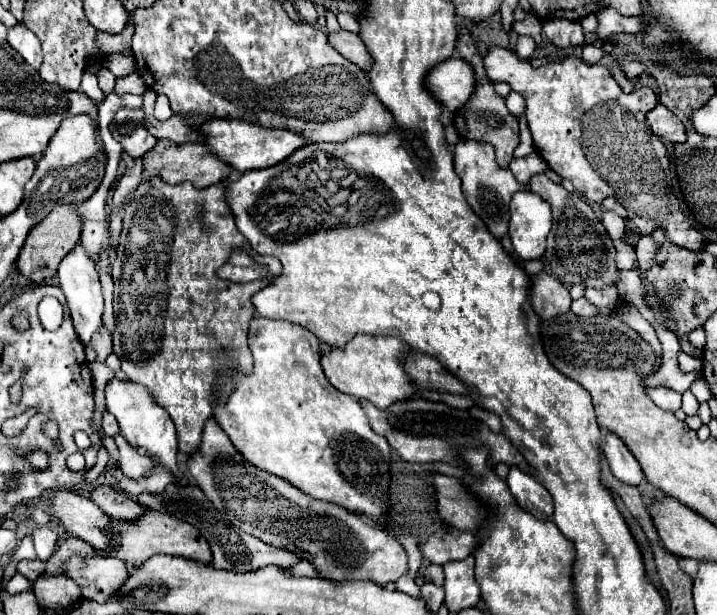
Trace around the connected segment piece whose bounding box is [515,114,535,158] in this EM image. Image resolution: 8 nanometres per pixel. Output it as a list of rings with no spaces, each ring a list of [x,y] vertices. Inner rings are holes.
[[[525,114],[517,116],[517,120],[519,120],[521,144],[515,148],[515,158],[523,158],[523,156],[531,154],[535,148],[533,148],[533,140],[531,140],[531,132],[529,132],[529,126],[527,126],[527,120],[525,120]]]

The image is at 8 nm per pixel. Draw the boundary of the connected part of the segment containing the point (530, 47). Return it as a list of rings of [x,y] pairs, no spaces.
[[[519,36],[517,40],[517,50],[515,50],[517,56],[529,58],[535,50],[537,50],[537,44],[535,44],[535,40],[533,40],[531,36]]]

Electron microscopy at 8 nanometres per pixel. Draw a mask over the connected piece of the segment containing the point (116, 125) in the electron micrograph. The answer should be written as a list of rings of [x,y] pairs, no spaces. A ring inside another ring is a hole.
[[[119,108],[111,122],[111,134],[133,158],[141,158],[159,142],[145,128],[143,108]]]

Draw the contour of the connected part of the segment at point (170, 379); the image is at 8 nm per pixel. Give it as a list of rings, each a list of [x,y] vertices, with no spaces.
[[[151,178],[143,180],[131,194],[131,200],[125,208],[117,256],[111,264],[115,282],[113,354],[121,360],[121,370],[125,376],[137,384],[147,386],[155,400],[169,412],[177,426],[179,450],[187,456],[195,454],[201,446],[203,426],[209,418],[213,418],[211,404],[215,394],[221,402],[225,402],[235,388],[231,380],[227,380],[225,386],[217,386],[217,374],[225,366],[235,370],[239,368],[243,374],[251,374],[253,370],[253,358],[247,348],[249,322],[255,316],[251,296],[261,286],[265,286],[267,280],[257,280],[243,286],[217,278],[217,268],[223,266],[233,248],[247,248],[247,252],[251,252],[245,236],[237,230],[235,218],[227,208],[225,184],[197,190],[189,182],[173,186],[159,178]]]

